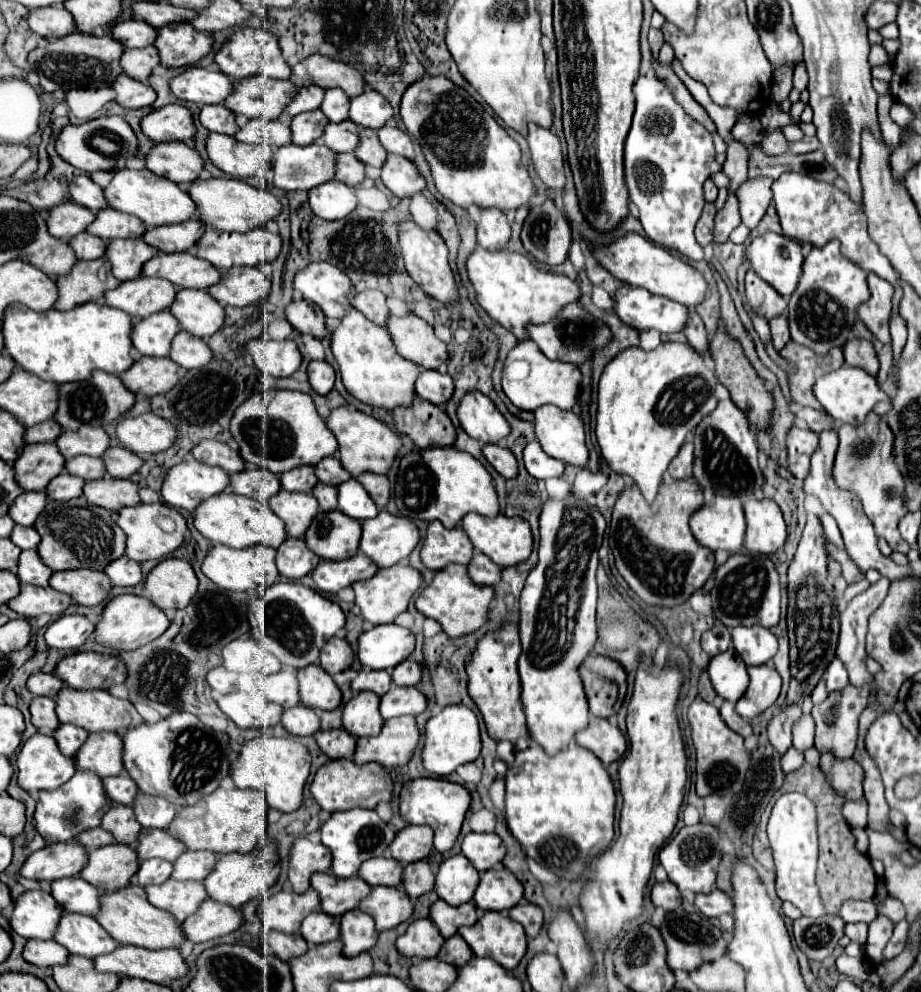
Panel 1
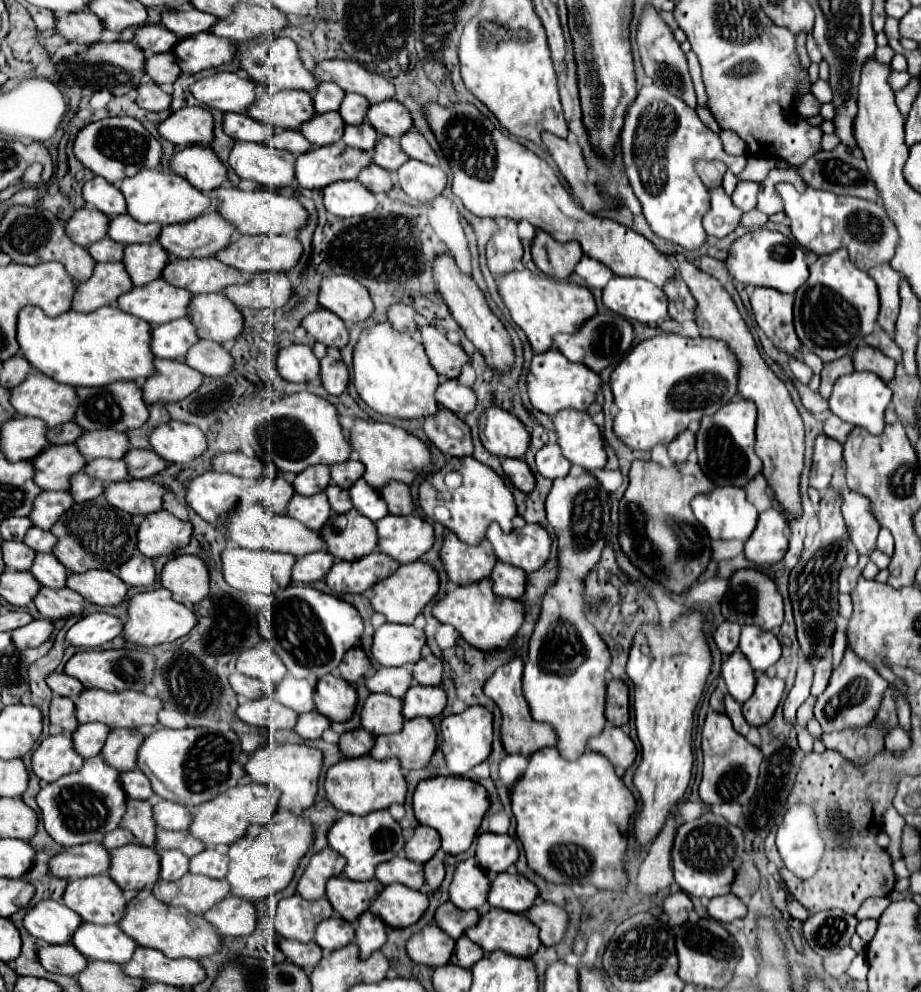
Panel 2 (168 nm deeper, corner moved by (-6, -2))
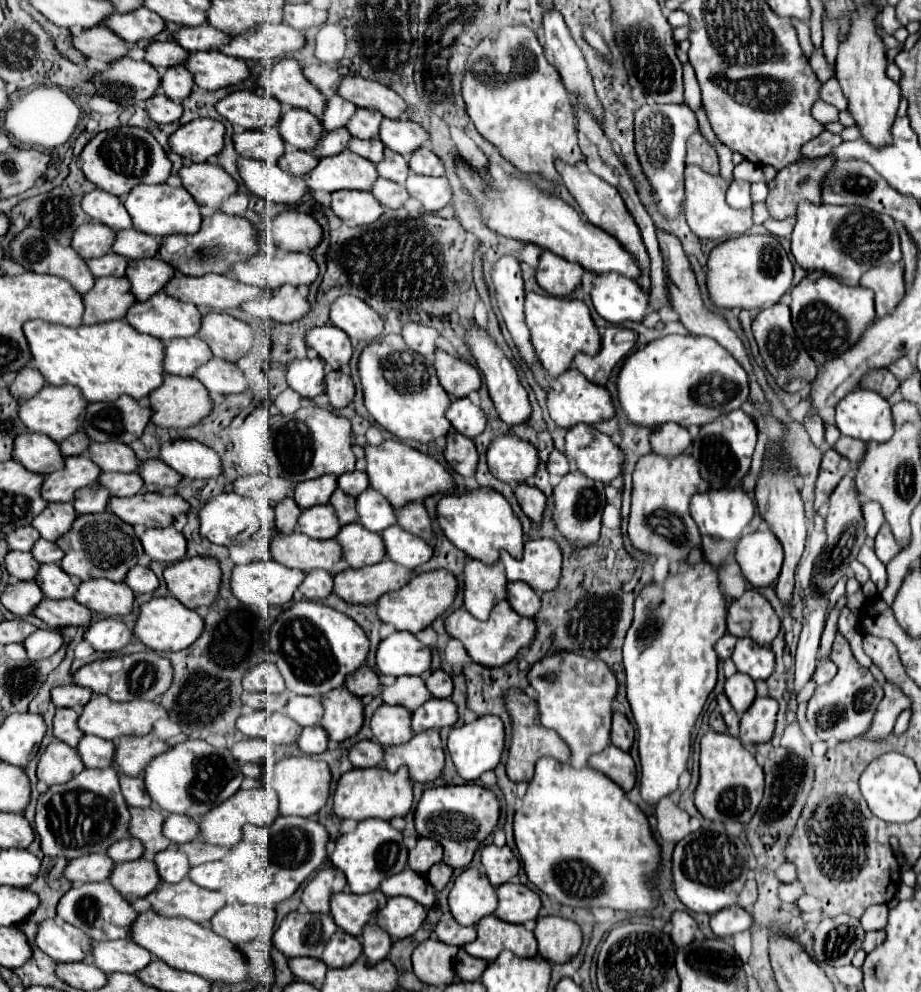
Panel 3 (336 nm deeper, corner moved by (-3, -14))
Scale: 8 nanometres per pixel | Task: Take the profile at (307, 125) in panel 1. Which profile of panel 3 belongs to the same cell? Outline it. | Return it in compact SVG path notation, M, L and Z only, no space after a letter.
M338 128L338 130L332 130L332 132L326 132L320 140L320 144L316 146L316 152L320 156L334 156L334 154L340 154L342 150L348 148L348 142L352 140L350 132L346 128Z

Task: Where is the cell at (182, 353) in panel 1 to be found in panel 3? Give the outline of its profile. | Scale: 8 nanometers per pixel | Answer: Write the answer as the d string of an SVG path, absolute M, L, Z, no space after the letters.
M212 358L194 374L212 394L238 394L248 390L248 380L234 362Z

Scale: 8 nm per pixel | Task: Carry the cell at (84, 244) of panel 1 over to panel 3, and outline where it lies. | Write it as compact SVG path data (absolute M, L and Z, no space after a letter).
M110 252L102 258L88 260L88 268L96 278L100 278L100 276L124 276L126 268L128 268L128 258Z

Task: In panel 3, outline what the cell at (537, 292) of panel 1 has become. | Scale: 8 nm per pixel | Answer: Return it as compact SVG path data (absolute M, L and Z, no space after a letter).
M528 292L524 314L526 314L526 324L532 336L532 346L542 366L546 368L546 372L550 372L548 374L550 378L558 378L562 372L566 372L572 366L574 356L578 352L592 354L592 356L600 352L600 334L584 302Z

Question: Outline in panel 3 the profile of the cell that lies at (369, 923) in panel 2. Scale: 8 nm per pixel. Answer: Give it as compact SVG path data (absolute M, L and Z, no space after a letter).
M370 922L370 924L366 924L366 928L362 932L362 946L364 946L364 954L366 954L368 962L376 964L388 956L390 948L392 948L392 938L378 924Z

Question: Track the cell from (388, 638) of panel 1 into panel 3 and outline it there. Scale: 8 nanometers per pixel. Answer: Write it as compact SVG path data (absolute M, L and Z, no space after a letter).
M394 632L380 642L376 662L380 672L388 676L420 676L432 666L432 648L424 646L410 632Z

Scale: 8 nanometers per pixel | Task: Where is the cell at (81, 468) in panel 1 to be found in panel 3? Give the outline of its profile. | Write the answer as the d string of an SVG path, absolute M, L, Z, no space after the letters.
M108 472L108 474L102 474L98 482L104 488L108 488L112 496L134 496L144 486L144 480L142 480L142 476L138 472L130 472L130 474Z

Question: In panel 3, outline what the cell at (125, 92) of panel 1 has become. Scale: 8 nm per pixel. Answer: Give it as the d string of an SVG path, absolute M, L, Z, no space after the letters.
M156 92L152 98L146 100L146 110L150 114L150 118L158 124L170 124L180 120L182 116L182 104L172 102L164 92Z

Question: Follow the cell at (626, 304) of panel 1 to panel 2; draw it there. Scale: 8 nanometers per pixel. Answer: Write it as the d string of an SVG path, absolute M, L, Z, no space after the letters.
M613 276L603 288L603 304L627 318L649 326L657 326L667 318L667 296L655 284L643 278Z

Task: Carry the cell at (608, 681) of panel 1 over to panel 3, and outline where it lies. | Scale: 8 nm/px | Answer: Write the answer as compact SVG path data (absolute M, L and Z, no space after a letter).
M614 712L612 716L612 744L624 752L632 748L634 742L634 726L626 720L626 716Z

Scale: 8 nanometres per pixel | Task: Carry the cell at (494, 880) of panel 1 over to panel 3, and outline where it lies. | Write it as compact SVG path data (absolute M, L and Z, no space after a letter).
M506 882L498 886L498 908L494 914L504 922L524 924L538 918L540 906L540 896L534 890L524 884Z

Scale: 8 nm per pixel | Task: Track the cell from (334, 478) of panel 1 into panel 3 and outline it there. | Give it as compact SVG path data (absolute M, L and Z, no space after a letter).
M346 472L346 476L338 478L338 486L350 494L350 496L358 496L368 488L368 480L366 480L366 472Z

